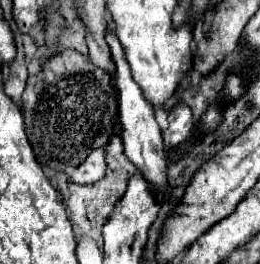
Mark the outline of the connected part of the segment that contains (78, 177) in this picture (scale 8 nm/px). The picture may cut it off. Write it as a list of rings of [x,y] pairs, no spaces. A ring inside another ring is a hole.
[[[74,49],[60,51],[42,63],[40,73],[28,77],[22,101],[26,135],[38,163],[54,171],[68,171],[70,167],[76,167],[68,175],[68,181],[76,185],[90,185],[104,177],[104,145],[110,139],[112,123],[118,115],[116,91],[110,85],[108,71],[96,67],[88,61],[88,57]]]

